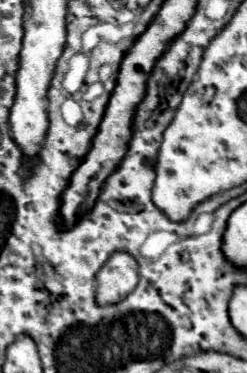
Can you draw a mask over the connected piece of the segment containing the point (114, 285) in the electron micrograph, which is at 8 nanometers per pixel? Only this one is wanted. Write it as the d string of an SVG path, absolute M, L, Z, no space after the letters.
M116 252L96 274L96 304L110 306L124 300L138 284L138 264L130 254Z

